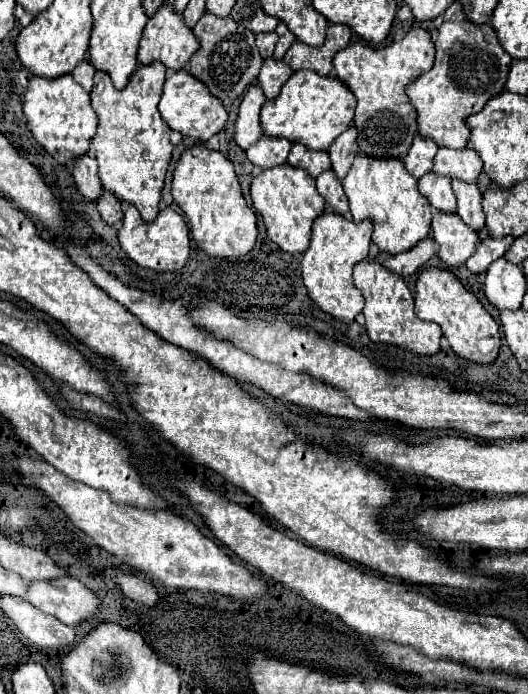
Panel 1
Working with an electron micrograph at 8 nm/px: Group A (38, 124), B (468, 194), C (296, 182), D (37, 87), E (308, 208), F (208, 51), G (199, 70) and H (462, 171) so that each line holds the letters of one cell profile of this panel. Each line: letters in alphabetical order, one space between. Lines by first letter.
A D
B
C E
F G
H

